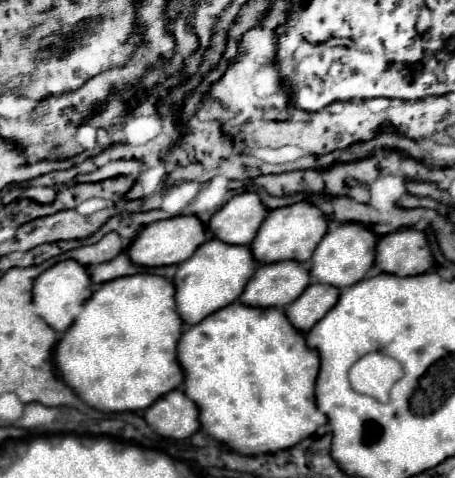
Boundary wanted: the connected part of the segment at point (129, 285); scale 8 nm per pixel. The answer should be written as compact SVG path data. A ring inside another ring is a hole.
M152 273L118 277L96 287L84 311L60 337L53 351L57 373L98 411L140 411L184 383L176 345L184 321L172 301L172 281Z

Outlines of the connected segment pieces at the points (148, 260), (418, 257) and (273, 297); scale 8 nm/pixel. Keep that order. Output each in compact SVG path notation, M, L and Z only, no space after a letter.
M196 215L186 217L172 217L166 221L156 221L152 225L146 225L140 229L140 233L134 237L128 255L136 265L144 267L162 267L162 265L178 265L180 261L186 261L192 257L192 253L208 239L206 225Z
M400 229L378 239L376 267L392 275L426 273L434 265L428 237L424 231Z
M298 261L258 265L240 301L252 307L288 307L310 285L308 267Z

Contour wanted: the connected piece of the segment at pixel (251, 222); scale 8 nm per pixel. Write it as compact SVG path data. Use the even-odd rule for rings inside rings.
M244 191L234 195L218 213L208 221L208 229L216 239L230 245L248 245L260 229L260 221L268 215L268 209L260 205L260 195L254 191Z

